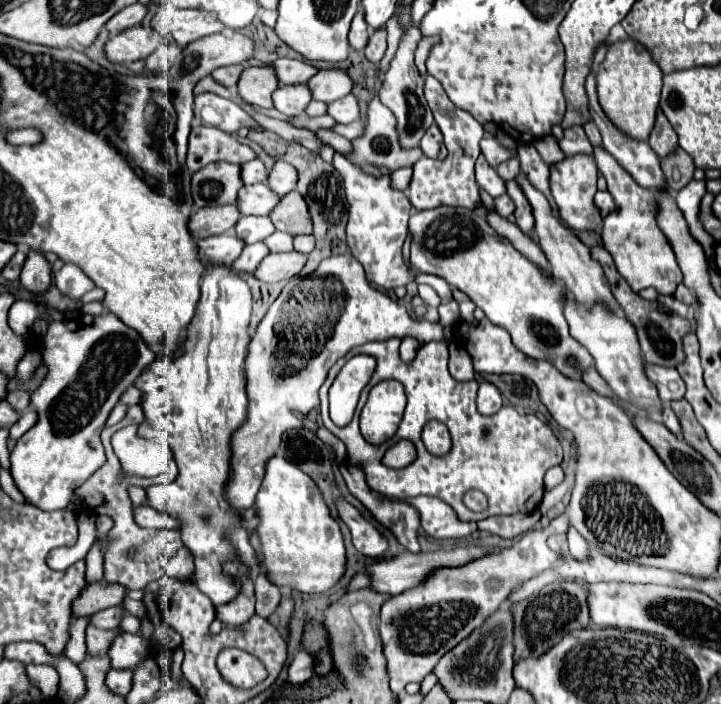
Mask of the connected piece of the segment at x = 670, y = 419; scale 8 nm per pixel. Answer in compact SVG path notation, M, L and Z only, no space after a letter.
M665 405L665 411L663 411L663 423L665 423L665 427L667 427L671 433L675 433L675 435L681 435L679 419L677 419L677 415L673 413L673 409L671 409L669 405Z

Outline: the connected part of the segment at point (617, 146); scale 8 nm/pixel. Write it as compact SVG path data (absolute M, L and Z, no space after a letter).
M591 71L591 75L587 77L585 81L585 91L587 91L587 97L589 97L589 113L591 113L591 119L595 121L599 133L601 133L601 139L603 139L603 147L617 159L617 163L621 163L621 167L631 173L631 177L641 185L641 187L647 187L647 189L663 189L665 187L665 177L663 177L663 171L661 171L661 165L659 165L659 157L655 155L655 151L645 143L645 141L635 141L635 139L629 139L625 137L609 119L607 115L603 113L599 101L597 101L597 93L595 93L595 71Z

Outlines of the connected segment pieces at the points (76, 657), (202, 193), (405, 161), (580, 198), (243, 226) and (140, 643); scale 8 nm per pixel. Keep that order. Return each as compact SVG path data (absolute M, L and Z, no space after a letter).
M89 617L83 619L73 619L71 627L69 627L69 641L67 641L67 651L63 651L63 655L67 659L71 659L73 663L81 663L81 659L85 659L85 629L89 625Z
M211 163L191 177L191 195L195 207L229 205L237 201L241 183L241 167L231 163Z
M377 95L371 99L371 103L367 107L365 133L361 137L353 139L351 147L353 147L353 151L343 153L351 163L355 163L355 165L367 163L367 165L375 165L375 167L387 167L389 171L395 171L395 169L401 169L401 167L413 167L423 155L423 151L419 147L407 149L399 143L399 133L395 131L395 115L379 101Z
M577 153L573 157L565 157L559 163L551 165L551 175L549 175L549 189L551 195L559 207L559 213L563 221L573 227L573 229L595 229L601 225L601 215L597 207L593 205L593 195L597 193L597 165L593 155L587 153Z
M241 217L239 223L235 225L235 235L237 239L243 239L245 245L263 241L273 231L275 227L269 217Z
M127 631L119 633L119 639L111 643L111 651L107 651L113 669L135 669L141 659L147 655L149 641L141 635L133 635Z

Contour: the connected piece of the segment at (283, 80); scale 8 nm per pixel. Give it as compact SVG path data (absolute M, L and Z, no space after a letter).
M287 57L275 59L273 63L255 61L255 65L271 65L275 69L279 85L305 85L317 73L317 69L307 61L295 61Z

